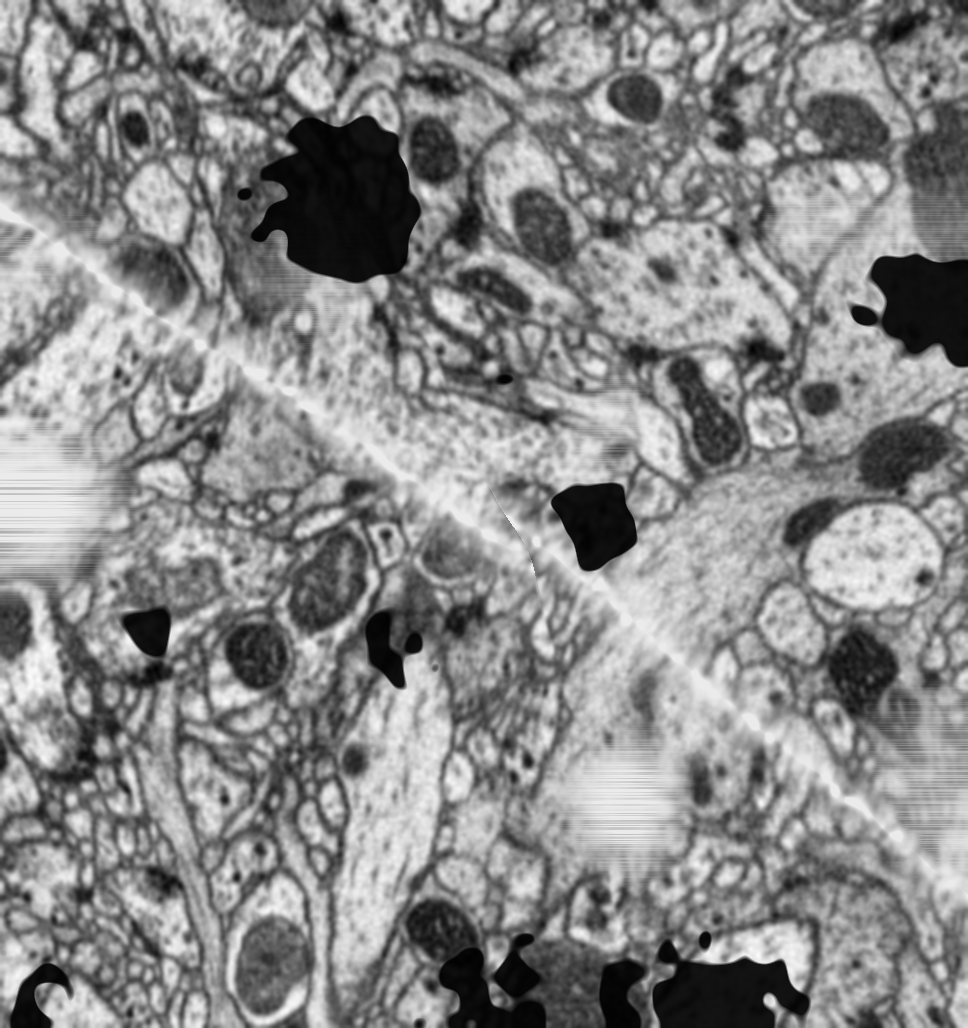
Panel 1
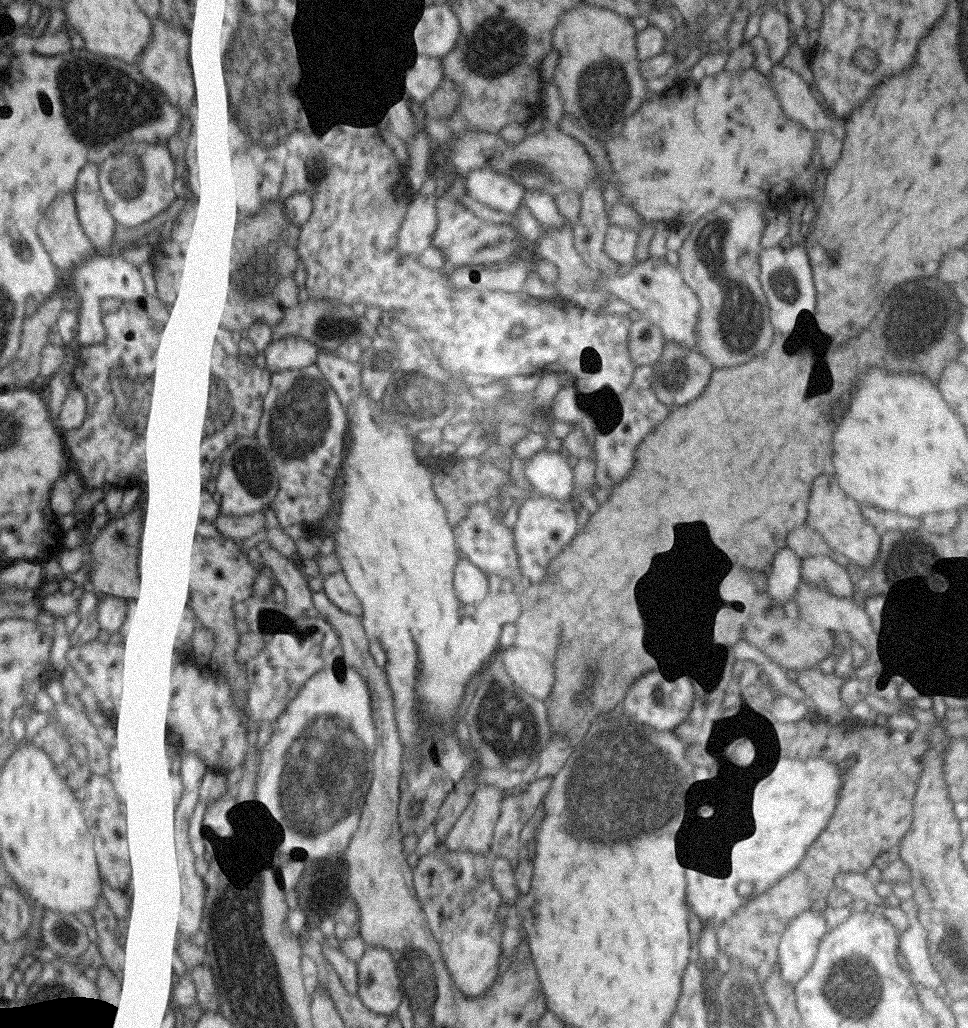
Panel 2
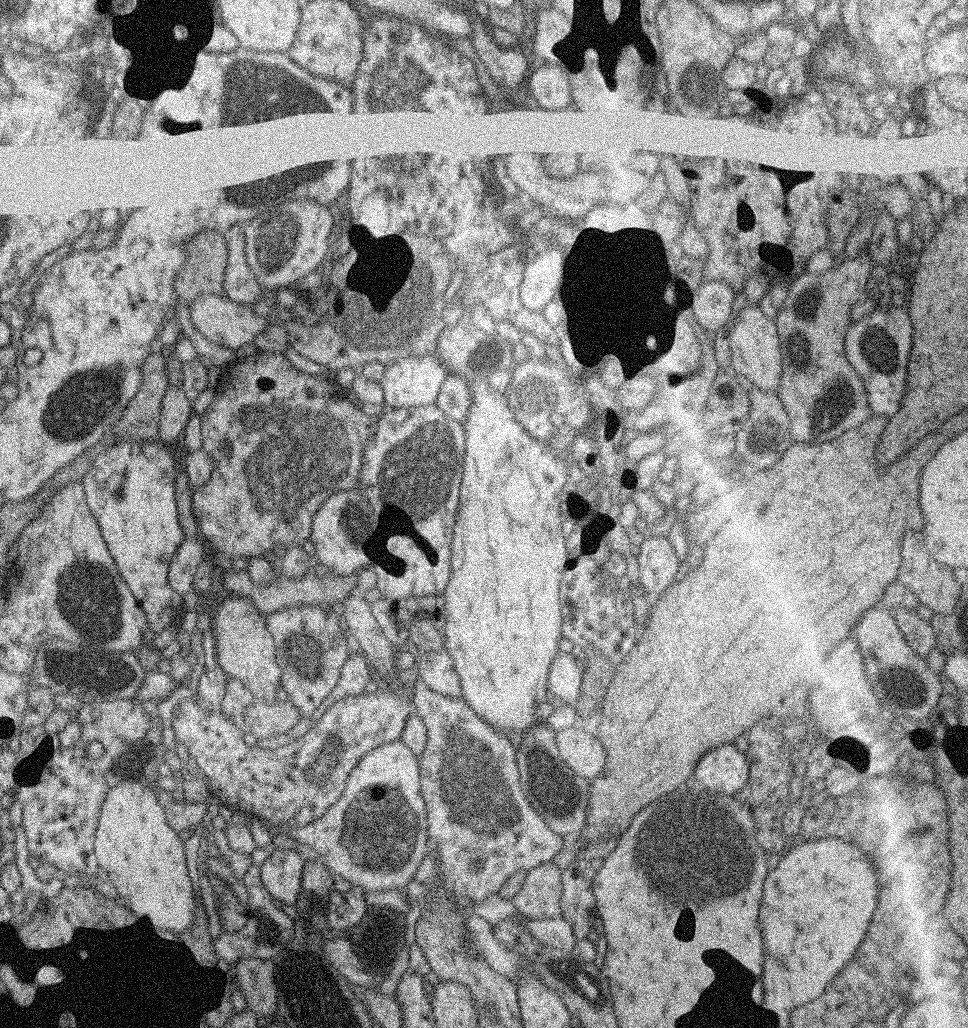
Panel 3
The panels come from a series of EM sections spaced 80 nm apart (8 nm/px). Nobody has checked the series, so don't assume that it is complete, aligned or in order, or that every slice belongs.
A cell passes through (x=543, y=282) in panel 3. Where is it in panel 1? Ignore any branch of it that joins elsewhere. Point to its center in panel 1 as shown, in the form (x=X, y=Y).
(x=409, y=366)

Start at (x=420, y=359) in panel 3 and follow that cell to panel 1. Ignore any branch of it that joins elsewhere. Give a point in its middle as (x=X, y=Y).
(x=312, y=525)

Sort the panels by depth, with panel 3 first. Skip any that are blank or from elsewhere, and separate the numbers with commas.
3, 2, 1

